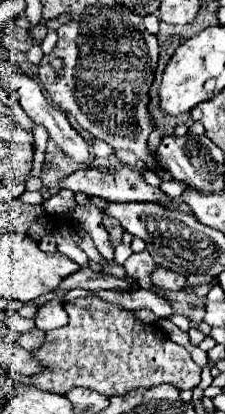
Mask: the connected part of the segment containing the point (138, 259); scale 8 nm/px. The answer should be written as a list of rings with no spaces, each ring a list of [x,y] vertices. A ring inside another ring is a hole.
[[[144,250],[140,254],[132,254],[126,262],[124,262],[124,268],[126,268],[126,274],[132,276],[140,288],[150,288],[152,286],[152,272],[156,270],[156,262],[152,260],[152,256]]]

